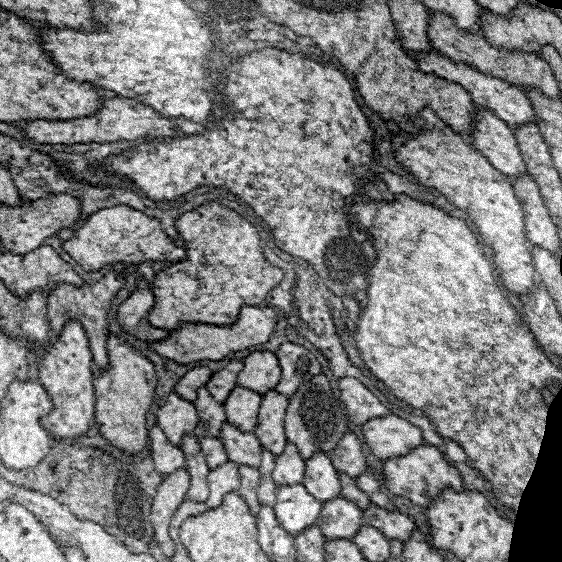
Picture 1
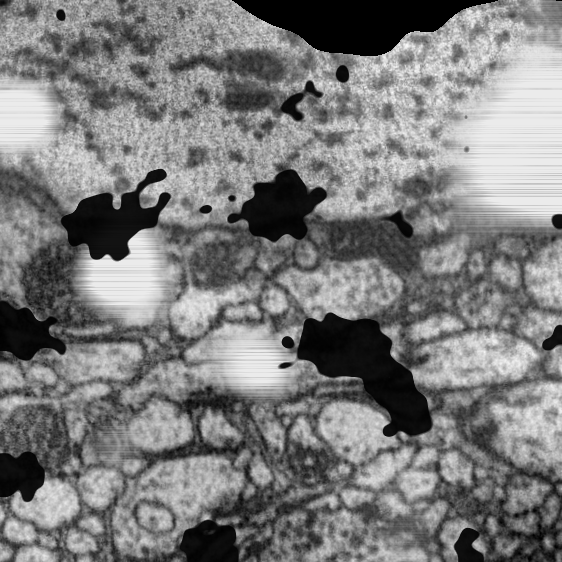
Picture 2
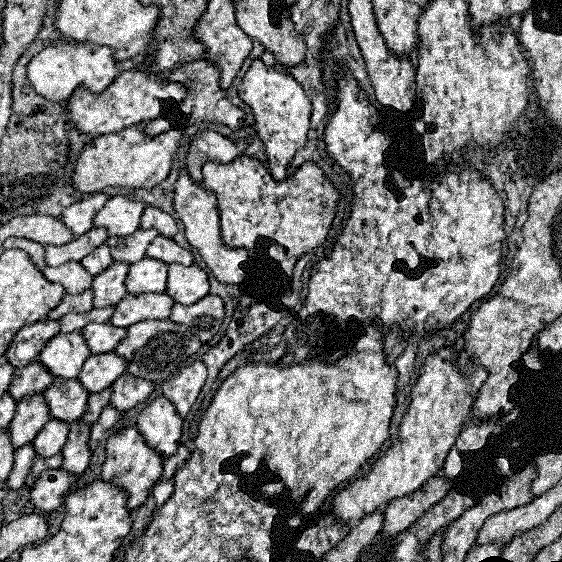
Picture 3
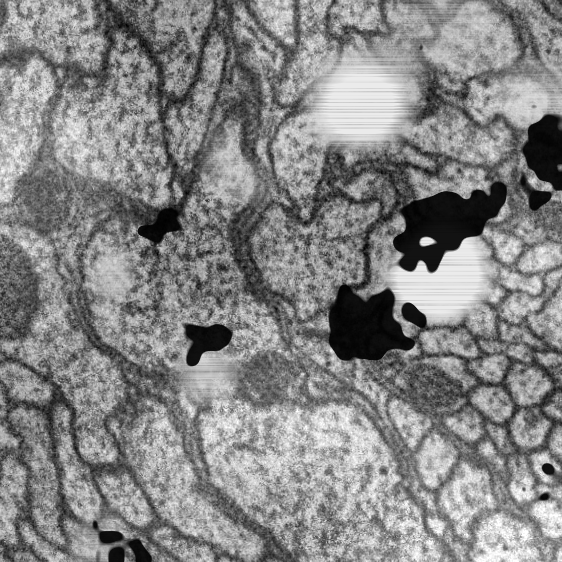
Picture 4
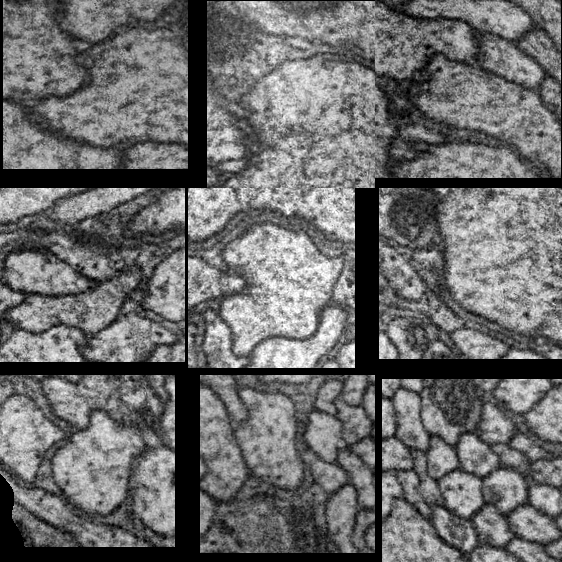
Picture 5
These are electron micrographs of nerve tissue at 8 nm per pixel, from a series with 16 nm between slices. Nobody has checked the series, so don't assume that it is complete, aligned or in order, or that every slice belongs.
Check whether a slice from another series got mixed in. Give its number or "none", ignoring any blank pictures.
2

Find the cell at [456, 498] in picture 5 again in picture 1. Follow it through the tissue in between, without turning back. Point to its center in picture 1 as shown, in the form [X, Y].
[296, 509]

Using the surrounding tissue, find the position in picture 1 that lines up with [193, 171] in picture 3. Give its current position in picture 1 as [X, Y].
[153, 336]

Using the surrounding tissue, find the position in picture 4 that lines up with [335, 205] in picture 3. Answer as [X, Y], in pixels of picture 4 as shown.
[250, 248]

